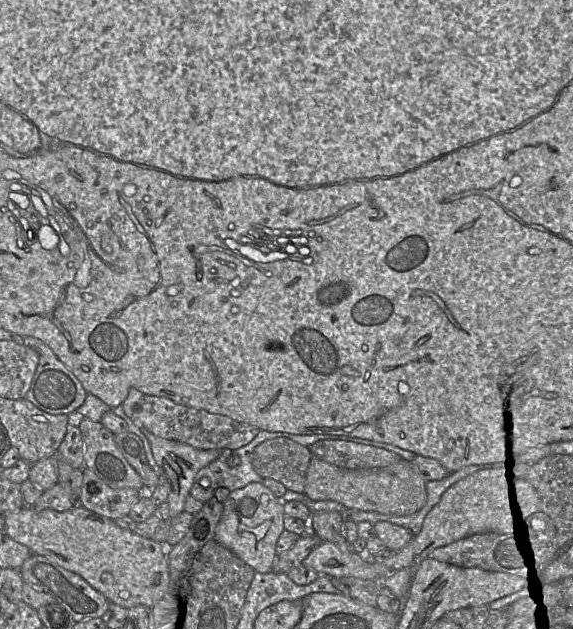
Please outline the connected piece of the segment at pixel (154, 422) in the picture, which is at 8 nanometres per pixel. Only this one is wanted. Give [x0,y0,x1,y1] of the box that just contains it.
[122,388,260,450]

